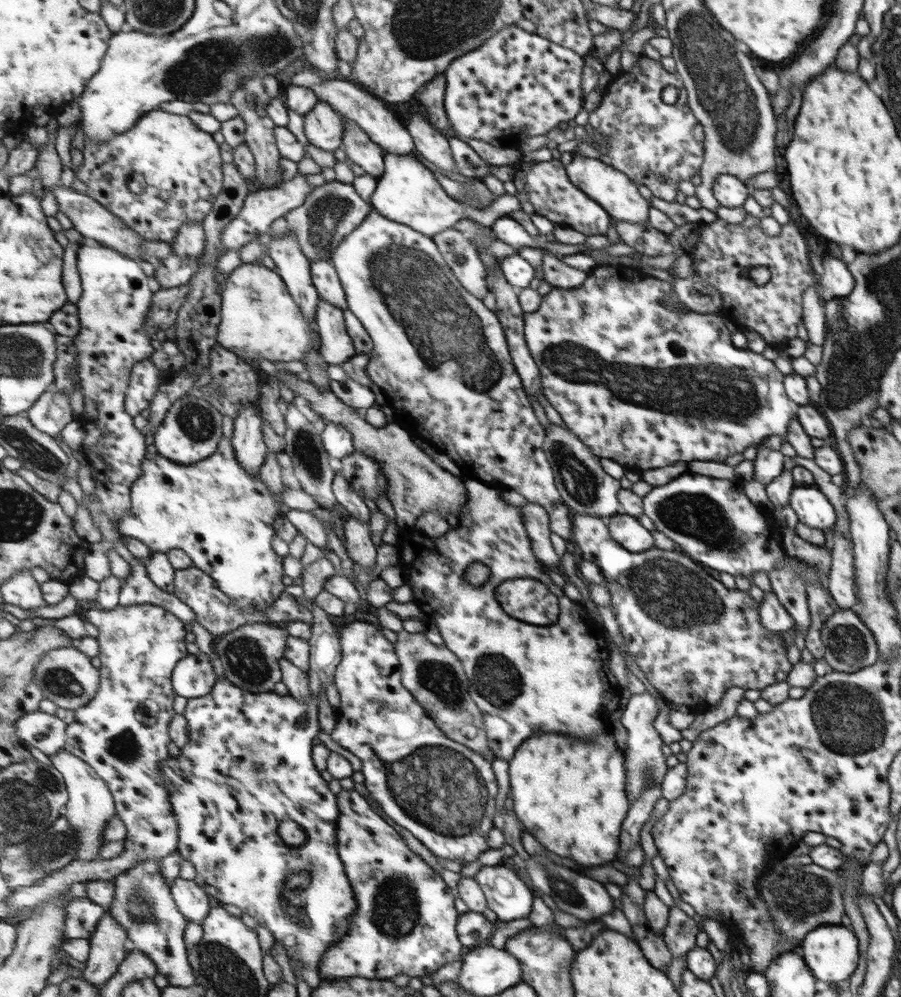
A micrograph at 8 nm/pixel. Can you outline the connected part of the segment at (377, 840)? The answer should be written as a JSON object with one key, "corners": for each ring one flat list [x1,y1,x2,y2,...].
{"corners":[[342,790,338,795,338,801,340,804,340,819,337,820,337,844,341,855,341,860,344,860,346,871,349,878,352,880,353,888,356,889,357,899,357,912,354,912,350,916,350,931,348,934,334,942,330,949,325,952,319,975,321,979,327,978,328,980,339,980,342,978,349,979,351,977,365,977,371,980,385,980,393,978,393,976,399,976,399,974,406,974,409,977,427,976,432,972,438,973,439,968,443,968,445,964,449,962,455,962,459,956,461,957,461,940,459,940,459,934,457,934,457,922,459,922,459,912,455,908,455,892,445,884,445,880,438,875,438,872,431,866,422,856,419,856,405,840,403,836,391,826,387,824,385,818,379,815,379,812,370,805,370,802,366,800,359,792,355,790]]}

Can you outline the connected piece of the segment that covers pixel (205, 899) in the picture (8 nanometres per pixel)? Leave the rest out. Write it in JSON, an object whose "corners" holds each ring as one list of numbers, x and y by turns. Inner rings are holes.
{"corners":[[176,878,172,884,173,899,189,922,203,926,214,901,195,879]]}

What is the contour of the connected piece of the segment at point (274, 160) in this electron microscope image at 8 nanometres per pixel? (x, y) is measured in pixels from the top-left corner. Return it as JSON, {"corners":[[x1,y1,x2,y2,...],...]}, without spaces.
{"corners":[[253,75,252,79,245,79,233,92,230,104,234,105,242,120,245,122,245,143,253,151,256,158,256,183,262,188,271,189,282,185,284,180,283,169,281,168,282,156,276,143,274,128,277,126,275,121,267,112,267,105,279,94,279,80,276,75]]}

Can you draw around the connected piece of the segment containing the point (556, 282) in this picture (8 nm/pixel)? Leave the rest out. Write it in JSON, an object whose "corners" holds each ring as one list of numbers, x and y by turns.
{"corners":[[547,250,541,255,542,278,553,288,571,289,580,286,589,272,571,268]]}

